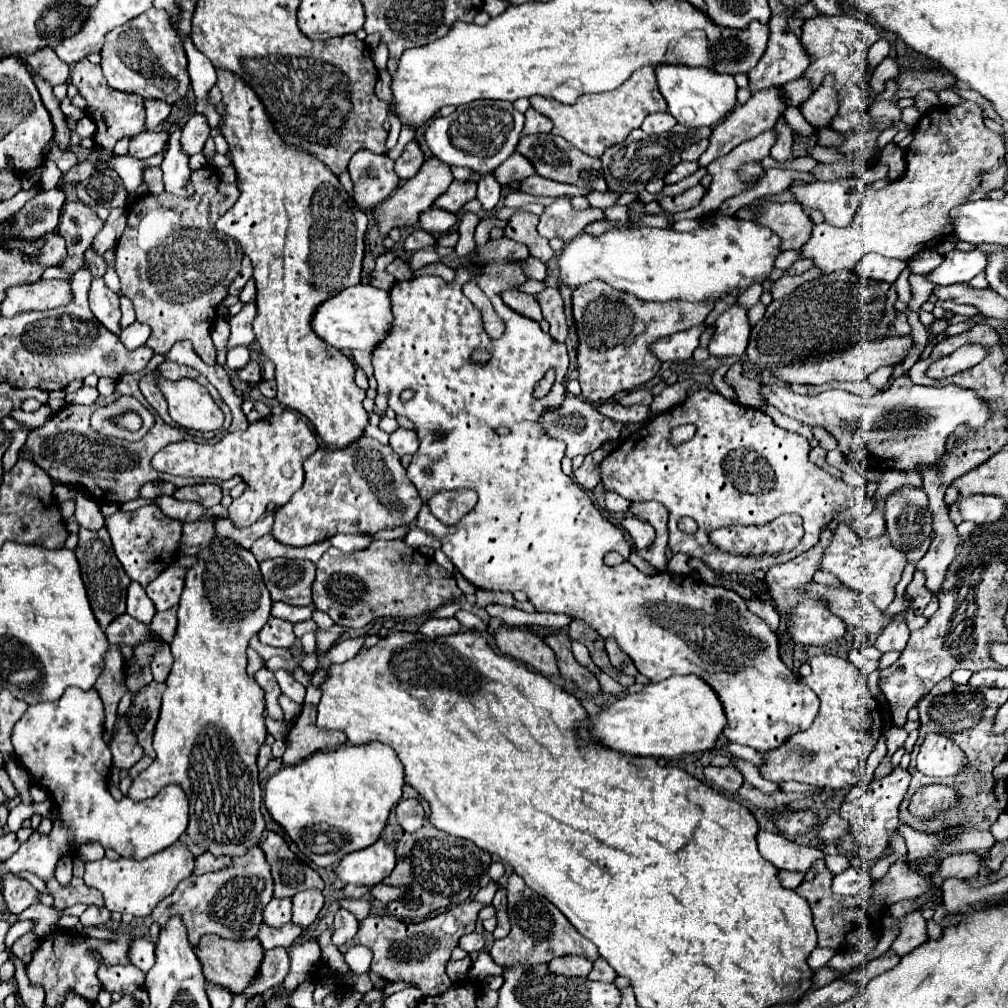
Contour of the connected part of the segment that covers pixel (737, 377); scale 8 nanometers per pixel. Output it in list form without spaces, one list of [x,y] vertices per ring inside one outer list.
[[[737,362],[727,371],[727,375],[723,377],[723,381],[737,393],[737,401],[741,405],[749,405],[749,407],[763,407],[767,405],[761,389],[763,389],[763,383],[759,379],[751,379],[751,377],[745,377],[742,373],[741,362]]]

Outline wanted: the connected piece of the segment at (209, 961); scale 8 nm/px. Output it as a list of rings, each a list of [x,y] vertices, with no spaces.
[[[203,937],[199,943],[197,957],[201,959],[203,973],[209,983],[227,987],[235,995],[241,995],[259,977],[263,953],[265,951],[257,939],[253,939],[253,941],[225,941],[221,937]]]

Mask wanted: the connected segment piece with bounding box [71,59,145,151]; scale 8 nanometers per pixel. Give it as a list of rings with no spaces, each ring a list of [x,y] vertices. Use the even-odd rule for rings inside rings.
[[[81,59],[71,71],[71,83],[79,89],[79,95],[87,101],[85,113],[97,123],[95,143],[101,149],[113,151],[113,147],[119,139],[123,139],[127,135],[133,137],[143,131],[143,127],[145,127],[145,99],[131,95],[131,93],[121,93],[121,91],[111,89],[107,85],[99,65],[93,65],[89,59]]]

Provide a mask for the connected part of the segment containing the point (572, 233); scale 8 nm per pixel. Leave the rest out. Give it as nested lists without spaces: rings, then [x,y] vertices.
[[[557,199],[541,215],[537,231],[545,239],[559,237],[563,241],[571,241],[597,217],[601,217],[601,209],[589,207],[585,211],[575,211],[567,199]]]

